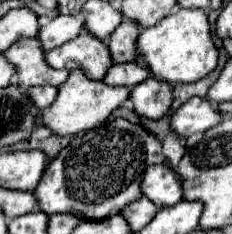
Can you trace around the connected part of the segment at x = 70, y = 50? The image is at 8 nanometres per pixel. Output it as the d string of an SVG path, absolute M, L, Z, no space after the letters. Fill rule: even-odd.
M86 31L76 39L46 51L44 59L52 69L82 69L88 79L102 79L104 71L112 65L112 59L108 59L108 43L92 39Z

